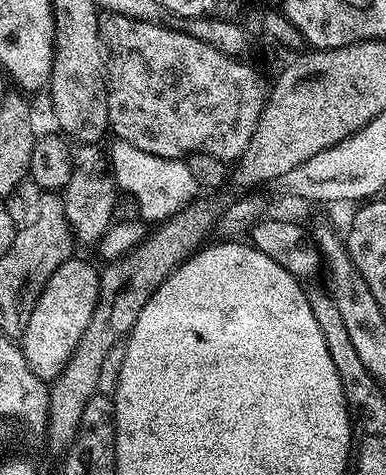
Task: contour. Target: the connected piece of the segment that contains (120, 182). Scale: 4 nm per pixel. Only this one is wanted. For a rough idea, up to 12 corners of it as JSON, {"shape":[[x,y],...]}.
{"shape":[[117,140],[118,189],[140,219],[169,220],[199,196],[184,159]]}

